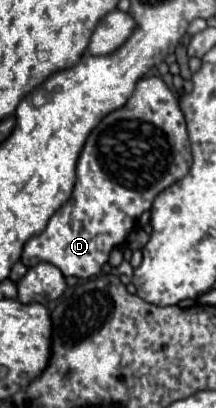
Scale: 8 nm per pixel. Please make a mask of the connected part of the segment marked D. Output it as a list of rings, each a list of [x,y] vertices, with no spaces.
[[[141,77],[135,85],[133,95],[129,101],[103,117],[99,125],[89,133],[81,155],[77,159],[77,181],[73,197],[49,219],[43,233],[35,235],[27,245],[23,247],[21,261],[27,269],[31,265],[39,265],[43,261],[53,263],[65,277],[95,277],[101,267],[107,263],[109,253],[123,245],[131,229],[135,227],[137,219],[151,209],[153,199],[157,193],[179,181],[189,173],[193,165],[193,155],[187,139],[185,129],[185,115],[179,107],[179,99],[175,93],[165,85],[161,77]]]

